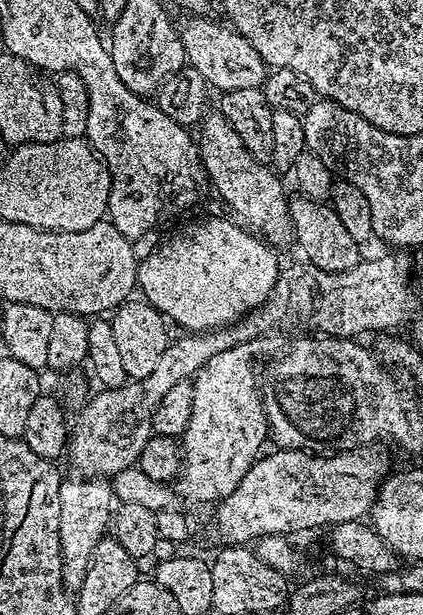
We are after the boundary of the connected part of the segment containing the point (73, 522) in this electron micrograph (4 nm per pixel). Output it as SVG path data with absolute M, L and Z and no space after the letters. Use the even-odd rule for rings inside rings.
M102 477L67 478L60 485L60 549L62 550L62 584L76 593L84 585L84 573L96 553L96 545L107 534L115 506L113 486Z

